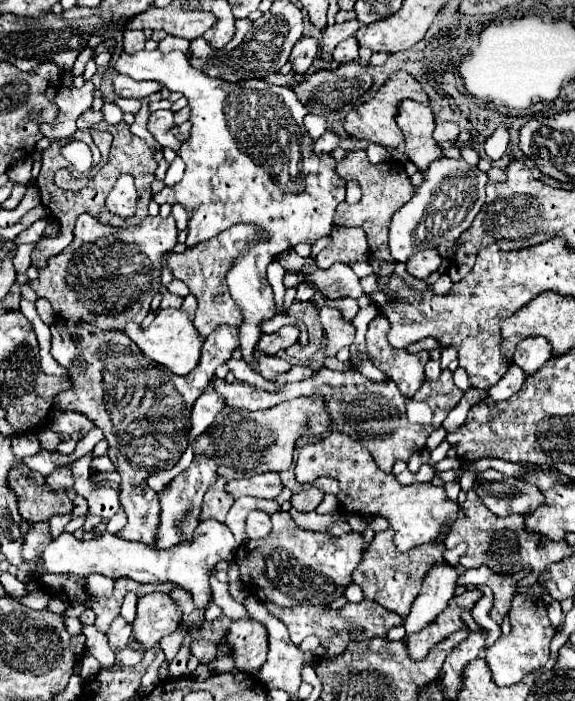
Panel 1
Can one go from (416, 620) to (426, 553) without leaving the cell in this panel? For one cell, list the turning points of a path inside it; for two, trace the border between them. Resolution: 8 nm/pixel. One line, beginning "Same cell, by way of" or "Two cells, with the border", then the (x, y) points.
Two cells, with the border (403, 620), (406, 619), (412, 610), (413, 602), (416, 602), (427, 572), (436, 563), (444, 563), (444, 561)

